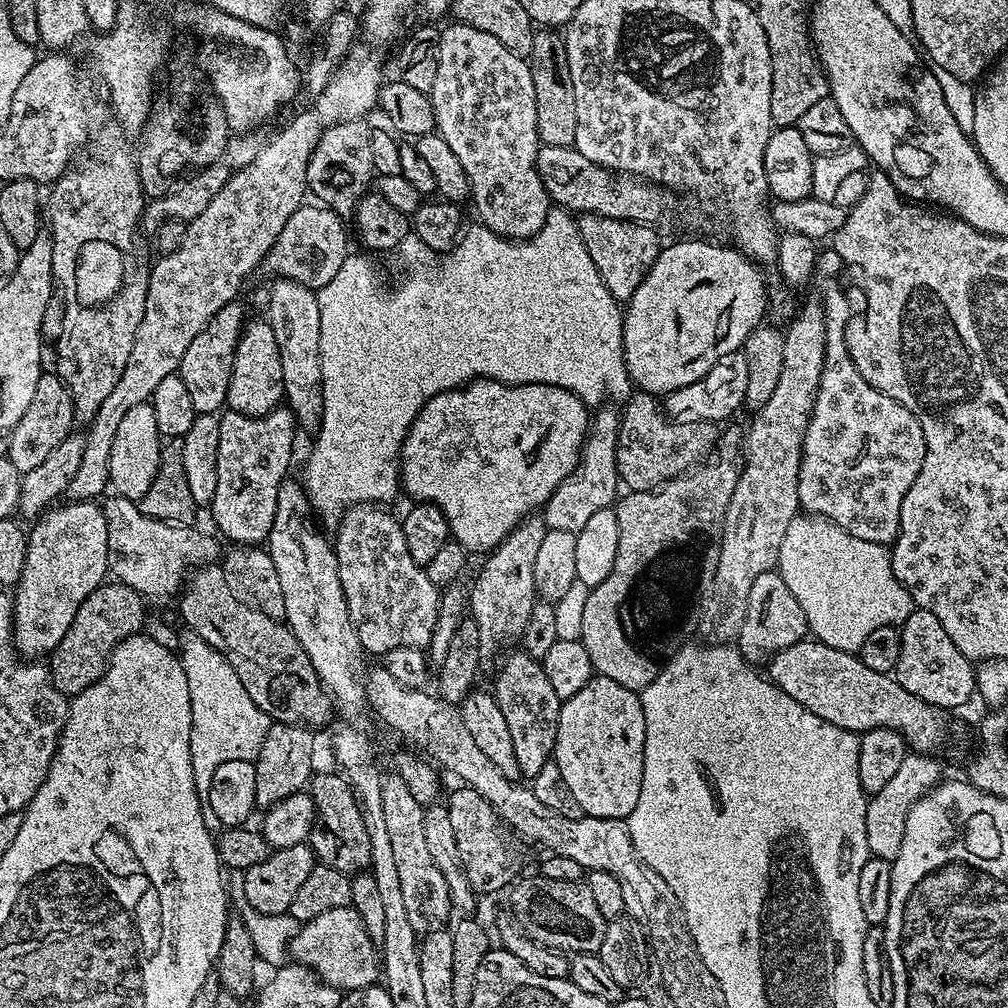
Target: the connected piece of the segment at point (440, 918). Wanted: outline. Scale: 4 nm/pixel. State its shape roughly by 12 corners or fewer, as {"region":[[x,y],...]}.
{"region":[[385,775],[382,811],[418,934],[453,911],[446,878],[426,846],[425,805]]}

